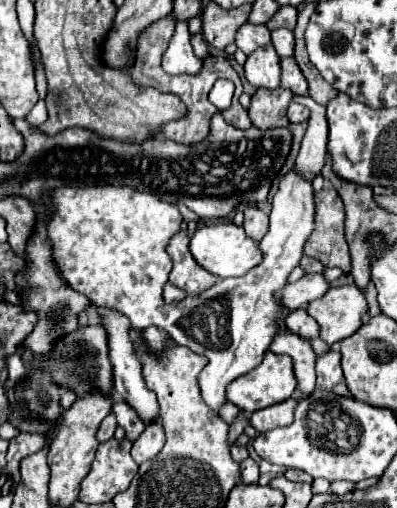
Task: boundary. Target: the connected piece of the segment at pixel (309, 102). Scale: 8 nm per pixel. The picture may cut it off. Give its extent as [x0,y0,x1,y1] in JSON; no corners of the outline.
[294,96,328,180]

